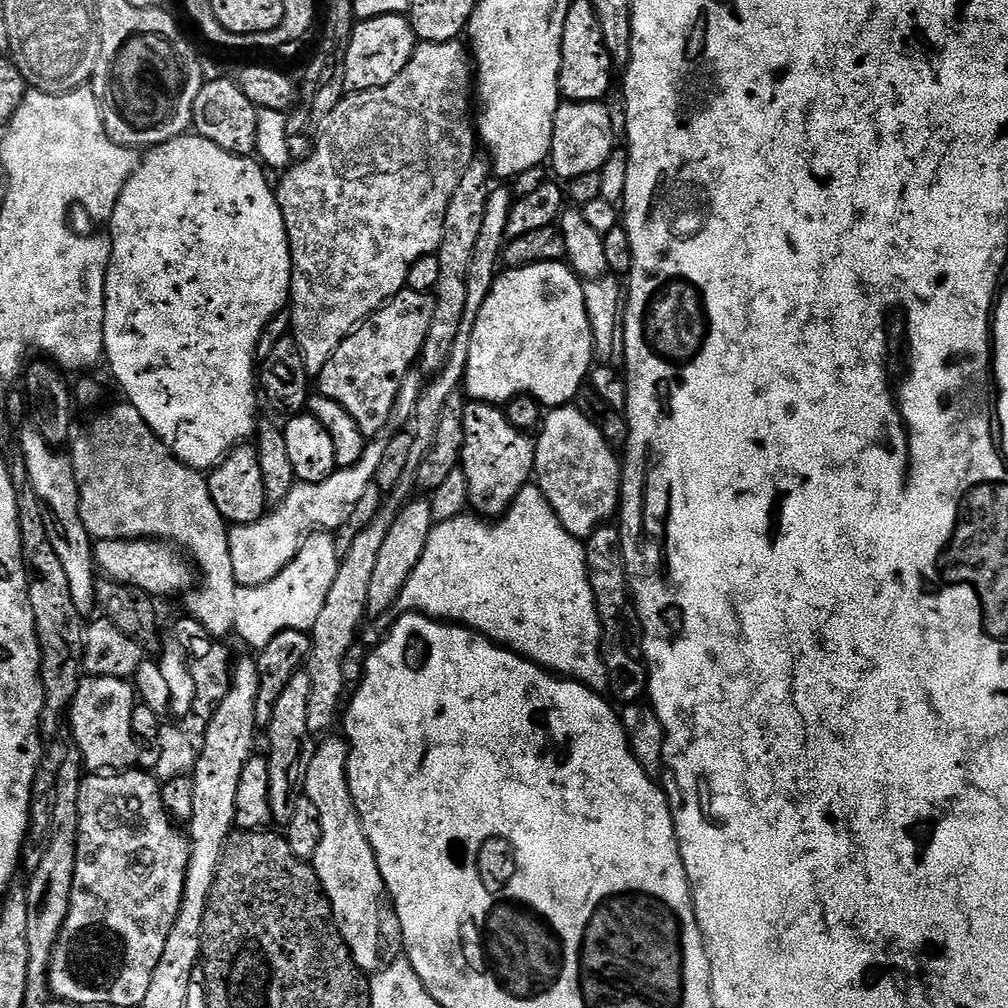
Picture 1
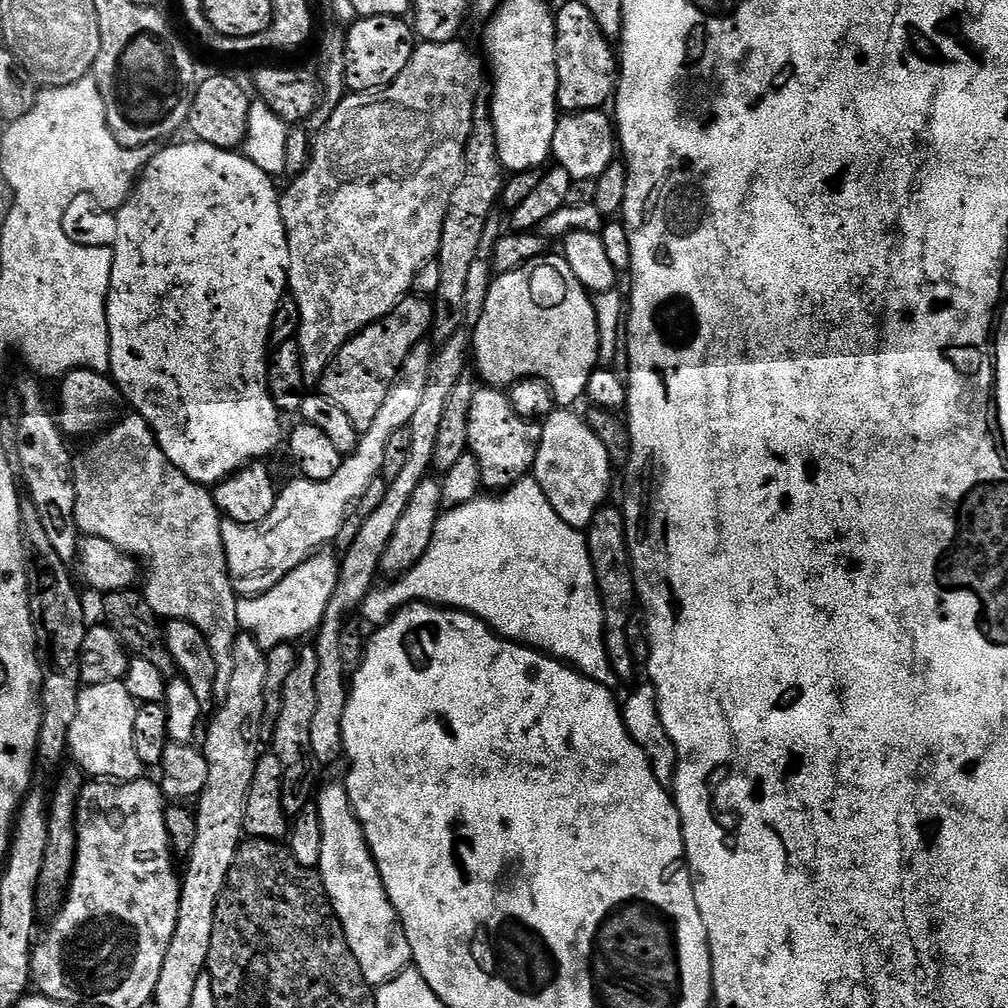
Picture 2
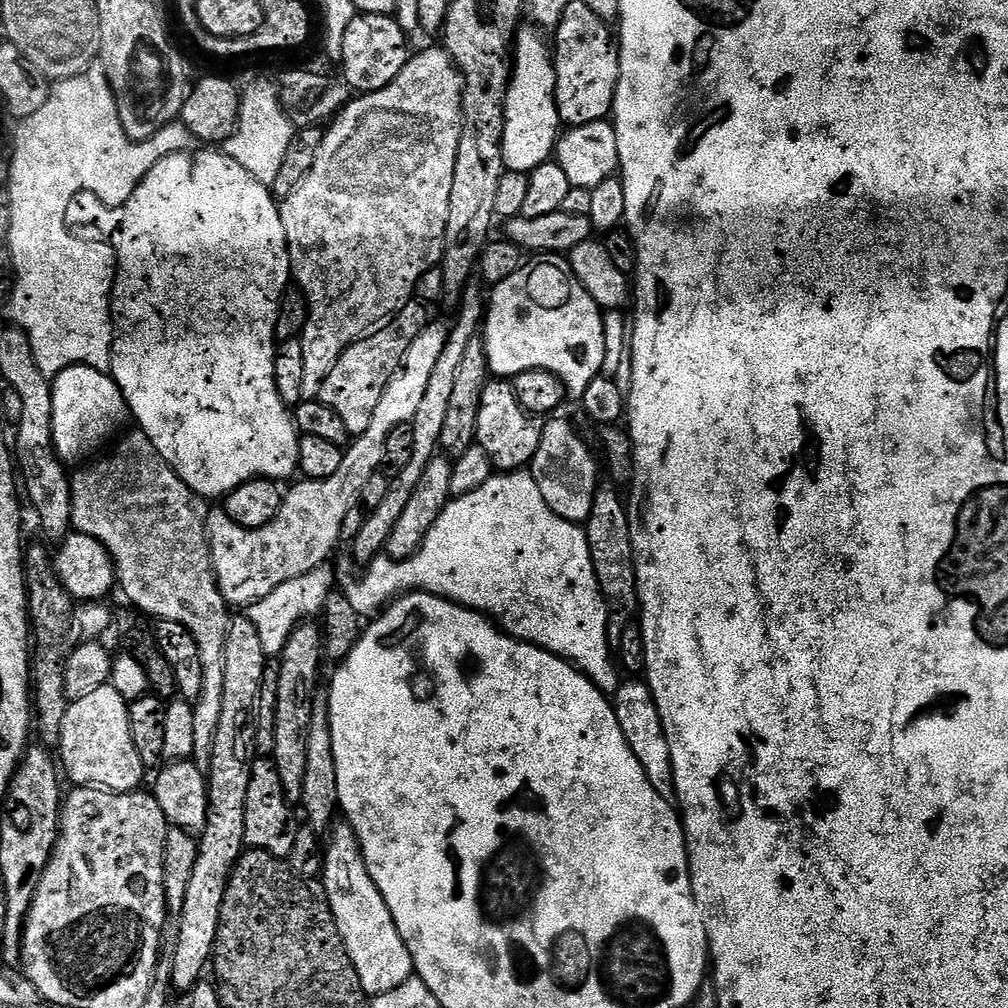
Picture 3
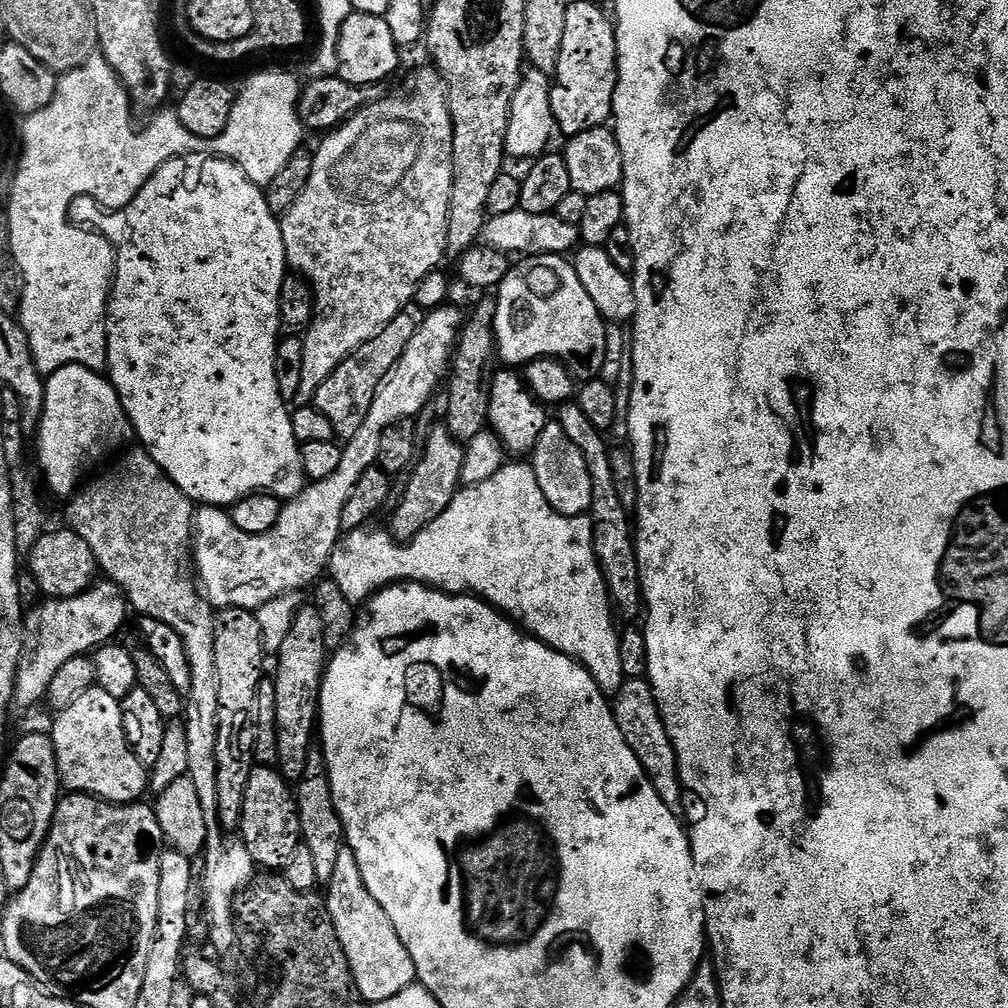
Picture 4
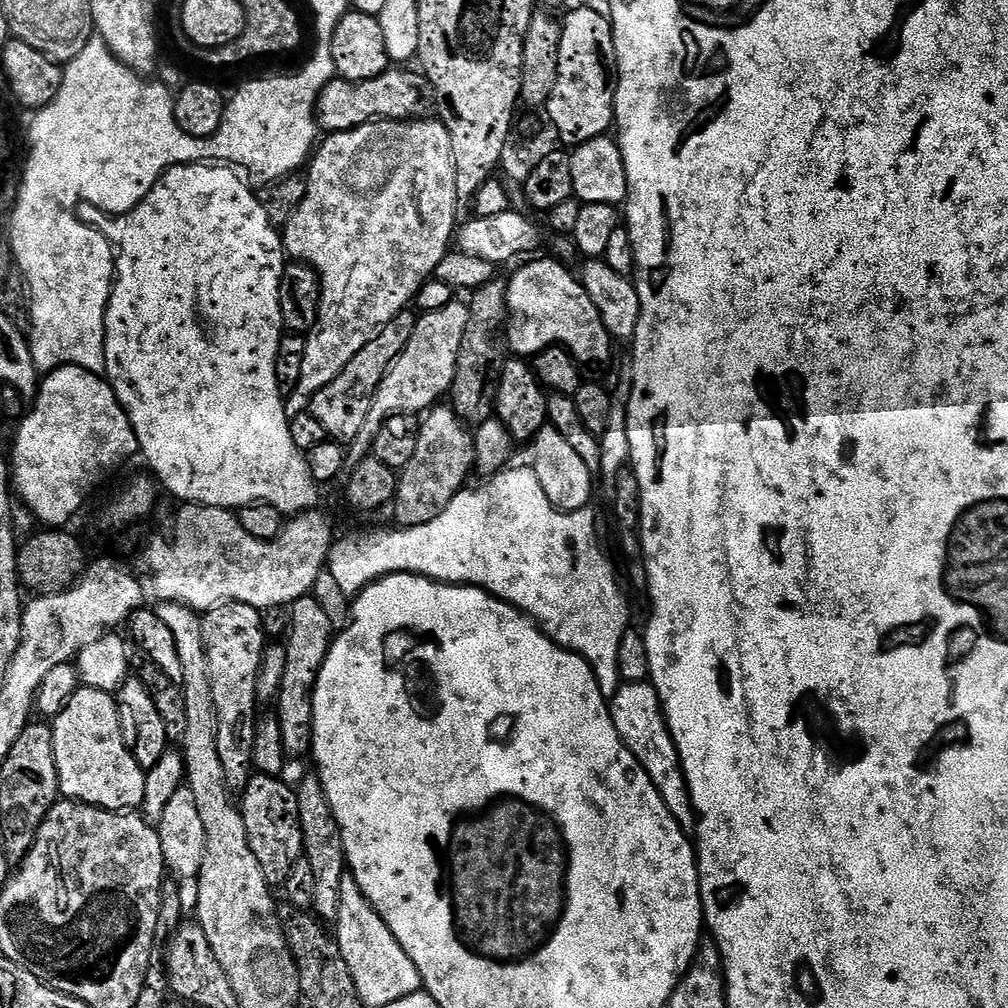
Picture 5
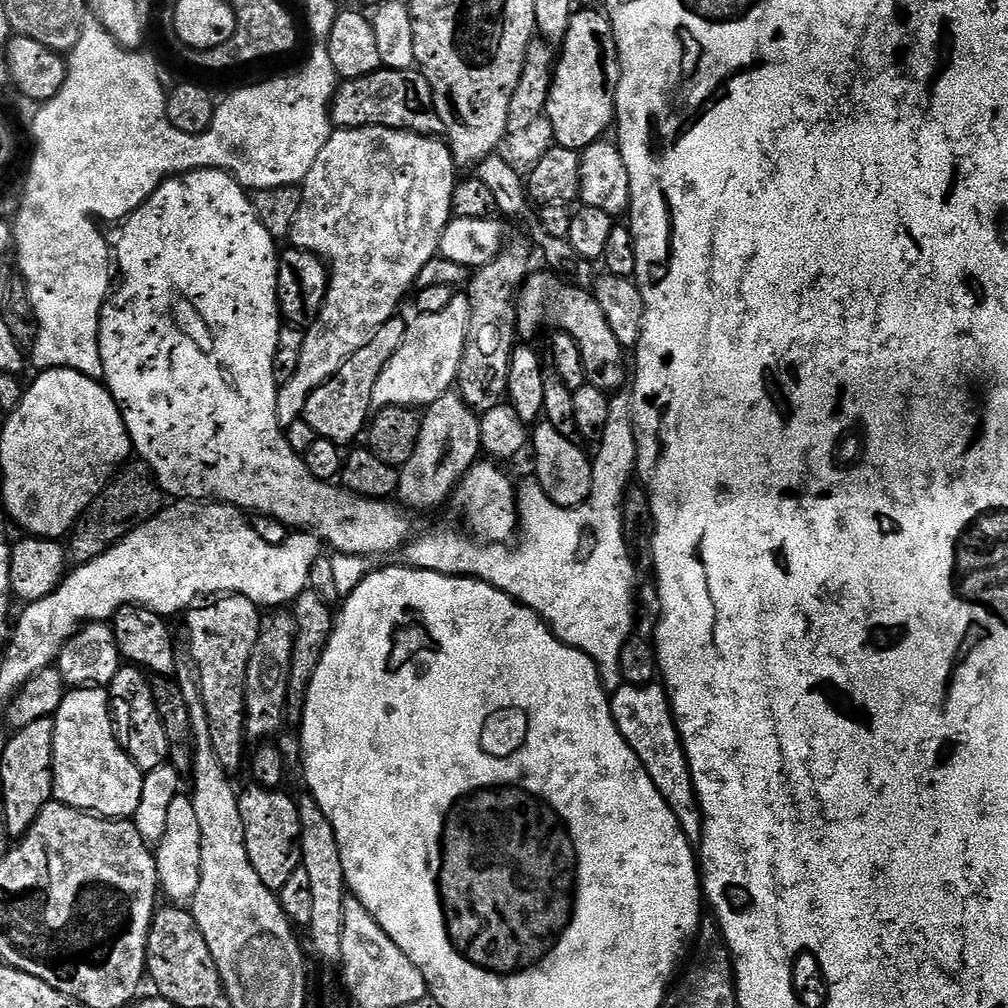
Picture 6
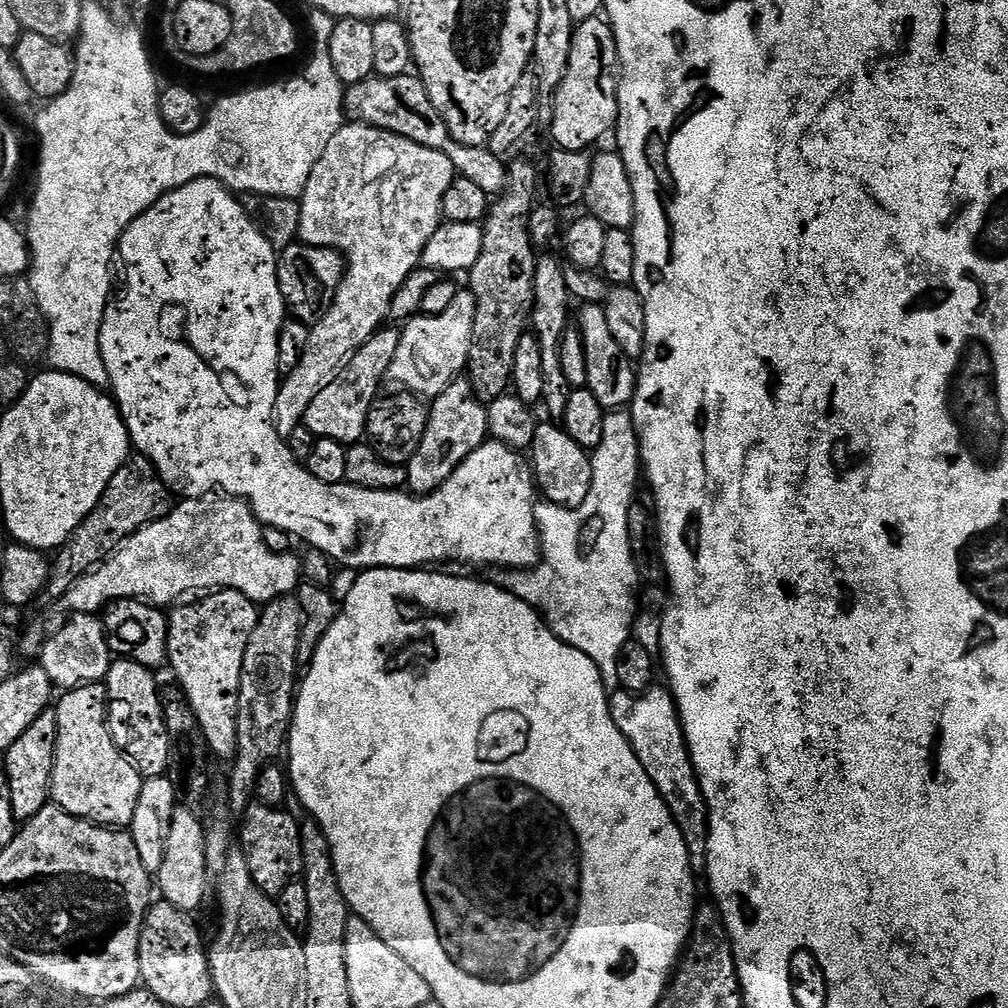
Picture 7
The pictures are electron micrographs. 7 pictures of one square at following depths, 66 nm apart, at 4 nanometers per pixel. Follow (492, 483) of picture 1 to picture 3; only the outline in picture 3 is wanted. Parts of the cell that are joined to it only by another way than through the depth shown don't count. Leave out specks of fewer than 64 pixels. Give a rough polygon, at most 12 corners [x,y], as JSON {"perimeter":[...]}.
{"perimeter":[[489,379],[478,406],[476,443],[497,473],[531,465],[537,417],[511,383]]}

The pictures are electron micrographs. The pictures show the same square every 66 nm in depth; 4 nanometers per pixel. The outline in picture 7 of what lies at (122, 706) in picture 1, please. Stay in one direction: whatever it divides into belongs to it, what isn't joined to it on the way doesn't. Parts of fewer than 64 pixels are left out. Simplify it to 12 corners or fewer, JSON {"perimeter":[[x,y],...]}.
{"perimeter":[[106,688],[63,693],[54,803],[128,826],[144,780],[108,727]]}

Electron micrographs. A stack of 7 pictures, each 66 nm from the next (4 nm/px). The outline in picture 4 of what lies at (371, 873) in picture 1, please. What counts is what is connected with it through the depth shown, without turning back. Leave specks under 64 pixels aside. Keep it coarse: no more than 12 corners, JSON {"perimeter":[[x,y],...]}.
{"perimeter":[[347,846],[326,888],[354,982],[372,1006],[417,983],[394,922]]}

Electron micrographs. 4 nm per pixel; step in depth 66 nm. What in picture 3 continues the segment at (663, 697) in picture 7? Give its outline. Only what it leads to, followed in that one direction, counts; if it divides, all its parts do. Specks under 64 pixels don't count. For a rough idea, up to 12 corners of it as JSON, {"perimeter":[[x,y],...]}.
{"perimeter":[[647,683],[614,693],[618,726],[650,786],[675,801],[670,746]]}

